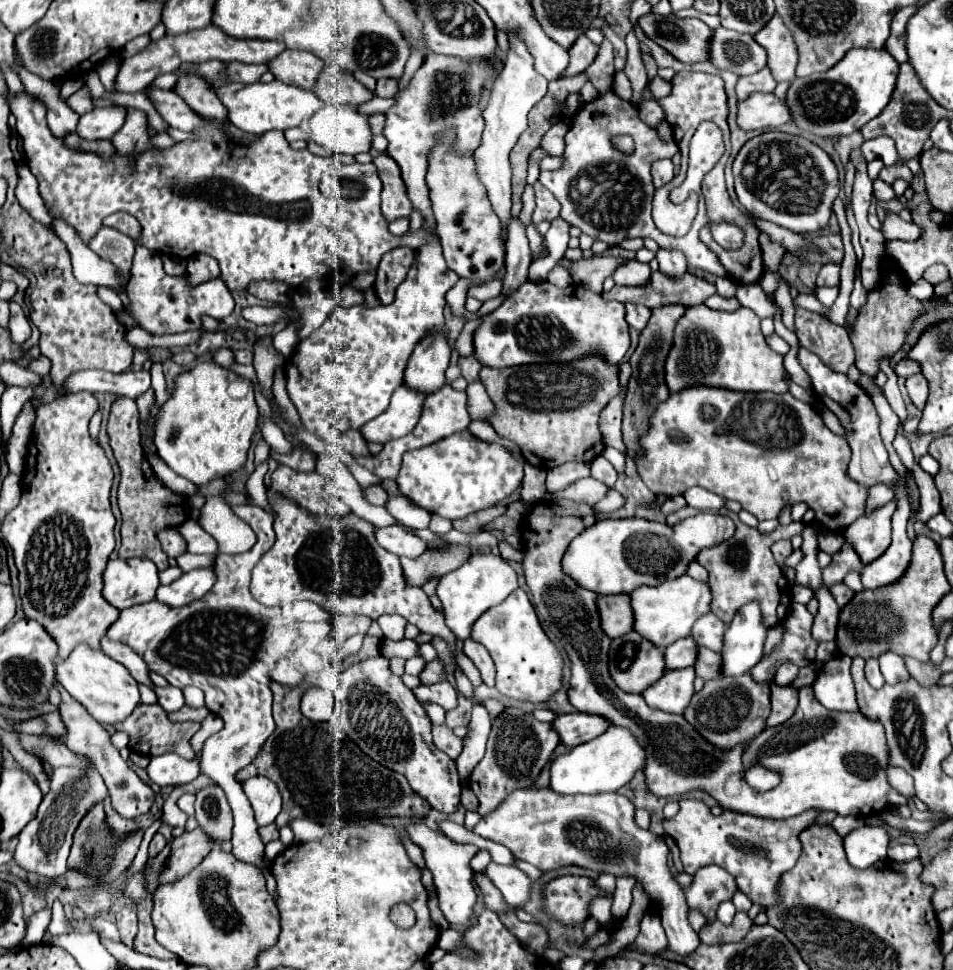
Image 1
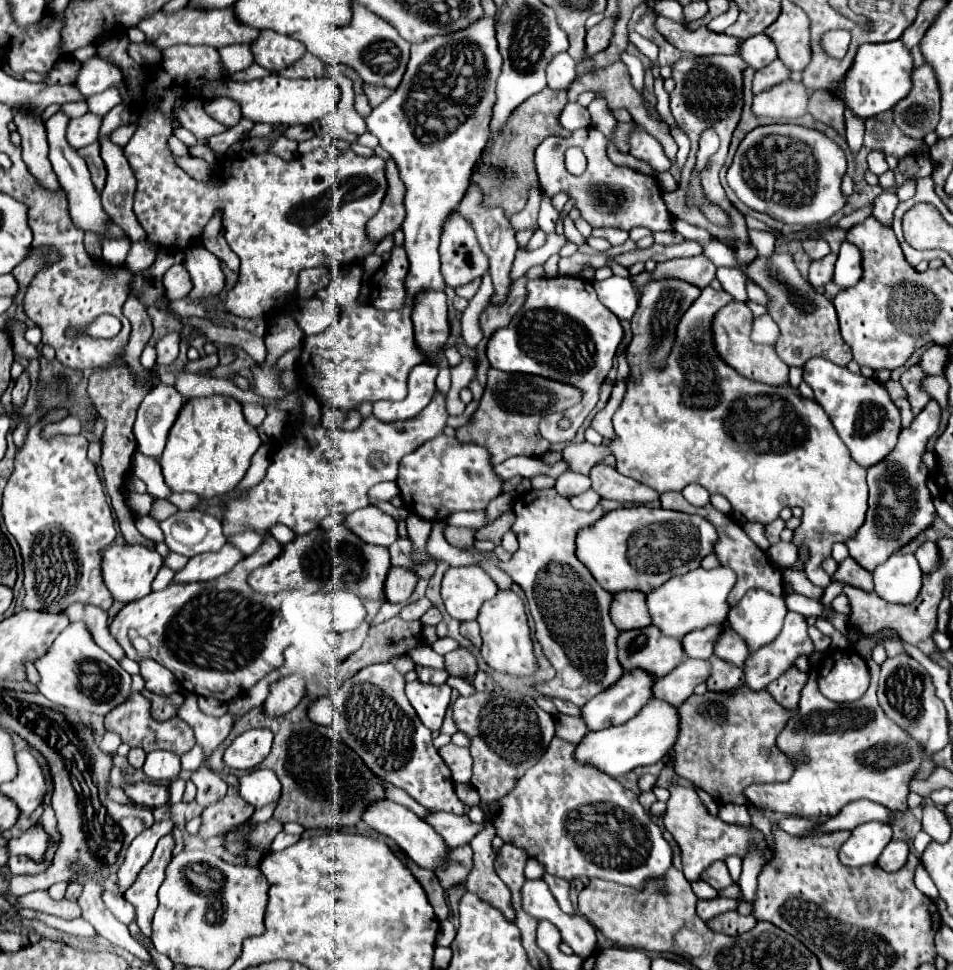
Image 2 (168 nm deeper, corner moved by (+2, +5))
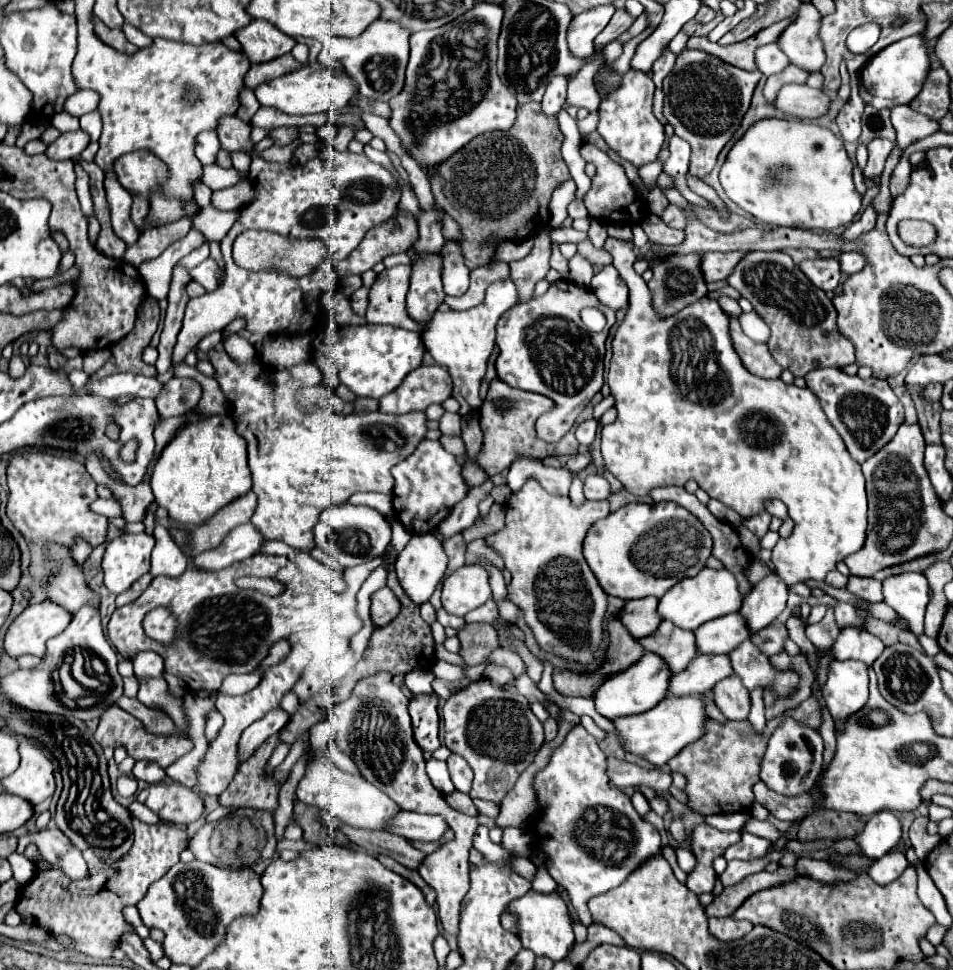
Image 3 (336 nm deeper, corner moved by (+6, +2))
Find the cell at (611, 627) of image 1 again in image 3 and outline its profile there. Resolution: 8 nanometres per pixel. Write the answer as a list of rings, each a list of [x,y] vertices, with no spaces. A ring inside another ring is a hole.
[[[643,597],[627,601],[621,611],[621,621],[633,633],[633,637],[649,637],[649,633],[655,633],[661,625],[661,615],[657,613],[657,597]]]

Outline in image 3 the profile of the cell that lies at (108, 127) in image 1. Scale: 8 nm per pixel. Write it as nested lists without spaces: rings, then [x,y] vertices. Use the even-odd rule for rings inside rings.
[[[71,131],[71,133],[63,133],[57,137],[57,141],[53,141],[51,145],[47,145],[45,155],[53,161],[65,161],[65,159],[75,159],[81,155],[81,151],[89,145],[89,135],[85,131]]]

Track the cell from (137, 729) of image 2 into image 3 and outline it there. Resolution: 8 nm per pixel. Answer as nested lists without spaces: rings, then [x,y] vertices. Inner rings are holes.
[[[111,705],[101,713],[99,727],[95,731],[95,739],[101,747],[125,747],[127,755],[133,757],[135,761],[139,761],[139,759],[155,761],[157,765],[161,765],[161,769],[167,769],[171,763],[175,763],[179,757],[183,757],[185,753],[189,753],[193,749],[193,741],[189,741],[189,739],[149,733],[139,719],[135,719],[131,713],[123,711],[117,705]]]

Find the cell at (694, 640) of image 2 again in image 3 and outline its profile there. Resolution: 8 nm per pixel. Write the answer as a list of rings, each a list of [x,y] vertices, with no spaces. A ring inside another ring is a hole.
[[[741,613],[725,615],[715,621],[707,621],[695,631],[699,653],[731,653],[743,641],[751,639],[753,633],[749,631]]]

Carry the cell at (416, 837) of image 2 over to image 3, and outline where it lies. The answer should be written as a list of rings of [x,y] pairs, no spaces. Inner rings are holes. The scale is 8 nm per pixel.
[[[319,753],[313,755],[295,793],[301,803],[331,811],[335,817],[339,817],[341,821],[345,821],[351,827],[381,831],[385,827],[387,819],[399,811],[399,807],[393,805],[393,801],[385,793],[381,793],[381,789],[371,785],[359,773],[345,773],[329,757],[319,755]]]

